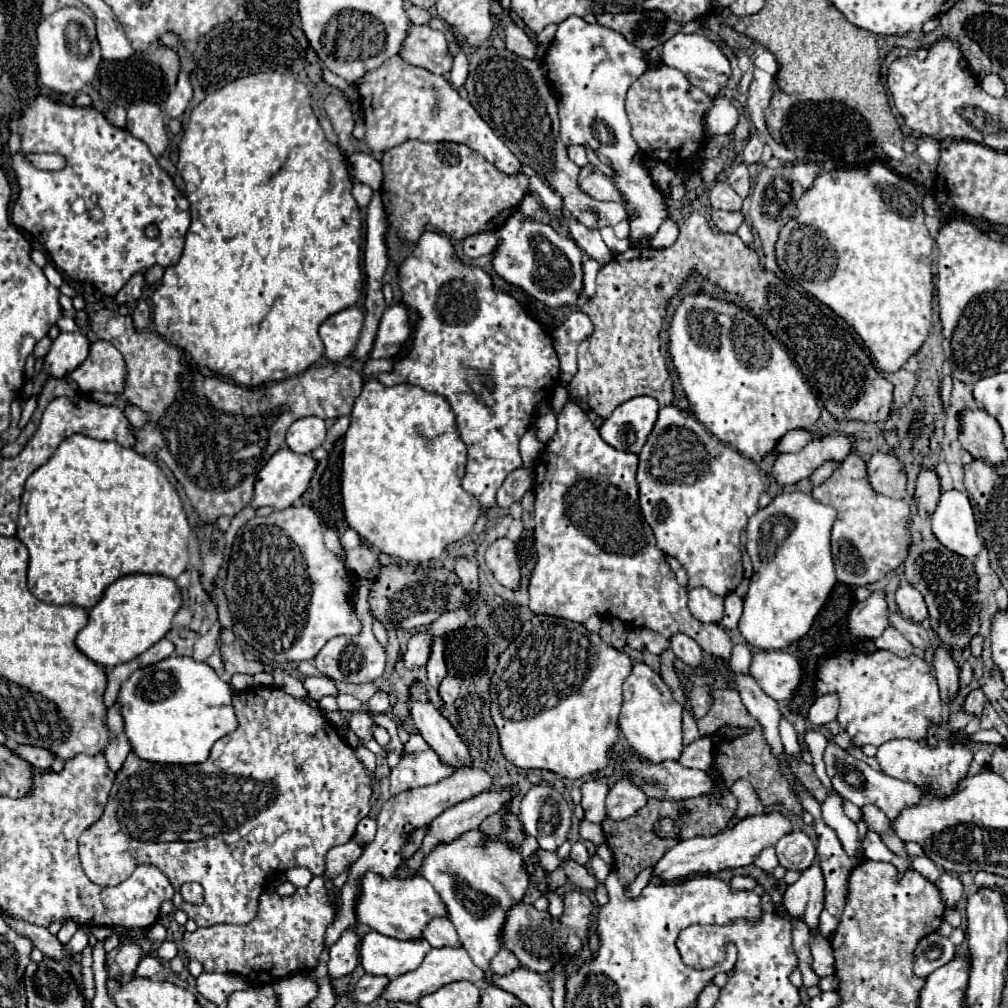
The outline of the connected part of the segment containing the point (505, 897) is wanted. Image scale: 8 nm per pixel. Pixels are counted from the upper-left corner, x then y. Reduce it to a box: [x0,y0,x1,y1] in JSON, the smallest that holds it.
[417,830,529,982]

